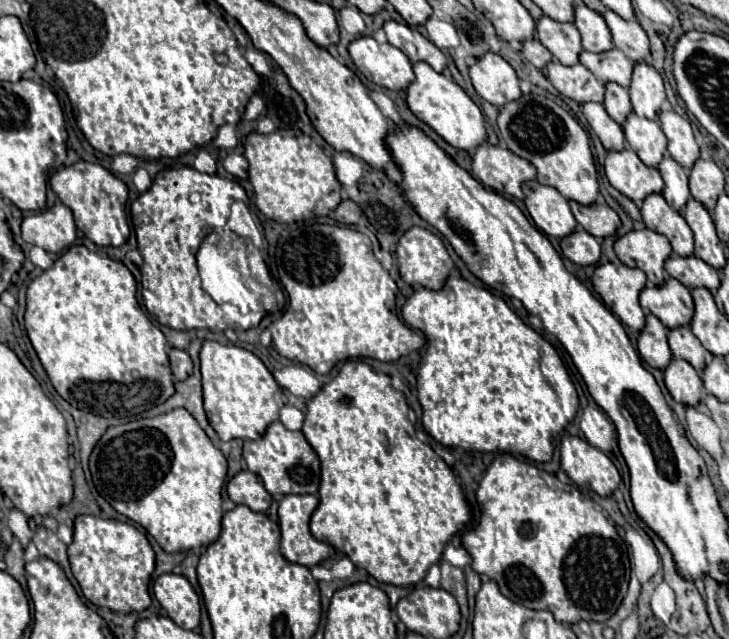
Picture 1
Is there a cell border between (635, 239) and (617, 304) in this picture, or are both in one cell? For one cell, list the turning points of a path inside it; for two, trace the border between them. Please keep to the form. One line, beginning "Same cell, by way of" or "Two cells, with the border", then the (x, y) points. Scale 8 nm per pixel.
Two cells, with the border (618, 262), (632, 268), (640, 268), (640, 270), (643, 270), (646, 273), (648, 284)

